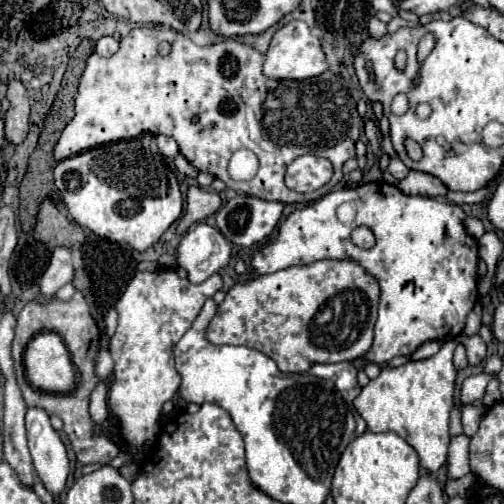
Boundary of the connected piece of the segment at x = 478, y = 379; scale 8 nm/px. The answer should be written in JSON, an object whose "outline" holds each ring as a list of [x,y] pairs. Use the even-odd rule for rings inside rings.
{"outline":[[[478,374],[478,376],[466,378],[462,382],[462,388],[460,388],[462,404],[470,404],[474,400],[482,400],[482,396],[486,394],[488,382],[490,382],[490,374]]]}

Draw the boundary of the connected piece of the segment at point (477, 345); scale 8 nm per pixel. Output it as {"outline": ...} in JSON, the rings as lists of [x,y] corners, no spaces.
{"outline":[[[460,334],[458,340],[466,344],[466,354],[468,354],[468,364],[470,366],[478,366],[486,358],[486,344],[478,334],[476,336]]]}

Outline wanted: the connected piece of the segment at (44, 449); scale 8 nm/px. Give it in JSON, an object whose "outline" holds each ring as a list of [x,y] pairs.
{"outline":[[[30,408],[26,412],[26,432],[34,468],[44,486],[58,496],[70,474],[70,462],[66,446],[52,428],[50,416],[44,408]]]}

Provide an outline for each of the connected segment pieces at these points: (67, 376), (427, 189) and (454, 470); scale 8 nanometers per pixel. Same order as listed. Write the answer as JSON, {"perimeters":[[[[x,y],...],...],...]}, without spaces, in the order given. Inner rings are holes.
{"perimeters":[[[[40,332],[32,338],[24,356],[28,380],[46,392],[64,393],[74,389],[77,372],[62,338],[55,332]]],[[[410,172],[398,184],[398,188],[408,196],[414,196],[418,192],[418,194],[424,194],[424,196],[437,197],[445,196],[449,191],[436,176],[430,176],[430,174],[424,174],[424,172]]],[[[466,434],[450,440],[450,450],[448,450],[448,474],[450,474],[450,478],[462,478],[470,472],[468,444],[470,444],[470,438]]]]}

